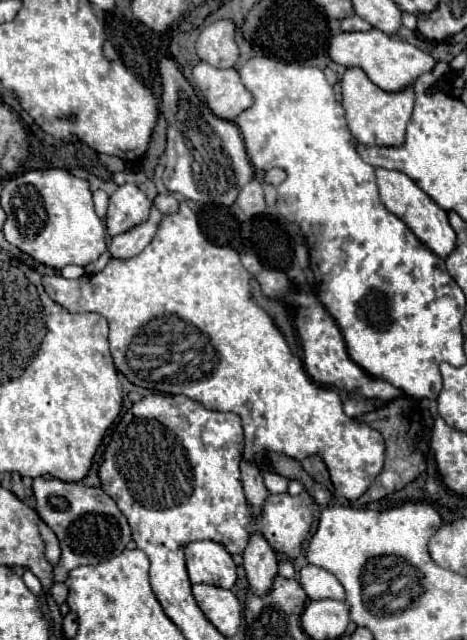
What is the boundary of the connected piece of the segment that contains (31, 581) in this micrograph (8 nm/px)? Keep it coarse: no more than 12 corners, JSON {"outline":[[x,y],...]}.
{"outline":[[27,569],[23,581],[41,599],[41,581]]}

